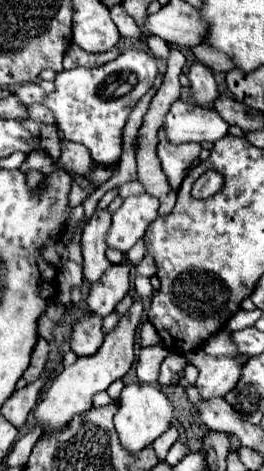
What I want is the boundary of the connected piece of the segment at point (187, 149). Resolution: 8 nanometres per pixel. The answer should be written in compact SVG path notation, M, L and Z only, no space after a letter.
M160 130L160 144L158 144L158 158L162 162L162 168L164 168L164 174L168 176L168 182L174 190L178 190L180 182L184 180L186 176L186 170L188 166L198 158L200 154L200 144L180 144L180 146L174 146L174 144L168 144L164 132Z

